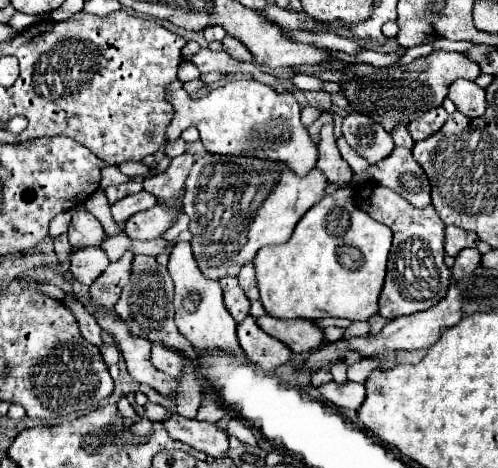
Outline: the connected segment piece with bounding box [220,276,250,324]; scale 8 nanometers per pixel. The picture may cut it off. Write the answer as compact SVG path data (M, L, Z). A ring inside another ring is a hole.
M222 278L220 286L224 290L224 306L232 314L232 318L240 324L250 312L250 300L244 296L242 288L238 286L238 278Z

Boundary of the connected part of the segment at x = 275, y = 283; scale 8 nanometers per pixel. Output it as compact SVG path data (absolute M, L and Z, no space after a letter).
M340 188L314 204L296 224L286 244L266 246L254 258L260 302L274 318L348 318L368 320L378 314L386 260L392 246L388 226L374 222L352 198L352 188Z

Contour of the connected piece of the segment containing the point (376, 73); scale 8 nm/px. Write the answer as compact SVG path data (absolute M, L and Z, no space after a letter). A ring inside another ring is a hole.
M432 50L426 56L416 58L406 66L396 68L374 68L370 64L348 64L346 74L352 74L350 80L342 80L340 88L352 110L358 114L370 116L374 122L384 126L384 130L394 130L400 124L408 124L420 118L424 112L442 106L442 100L448 94L448 88L454 80L476 80L480 76L480 66L472 62L462 52Z

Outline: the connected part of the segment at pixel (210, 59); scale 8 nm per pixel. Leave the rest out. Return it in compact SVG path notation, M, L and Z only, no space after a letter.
M208 48L200 50L198 54L194 54L190 58L190 62L200 70L200 72L224 72L224 74L232 74L232 72L246 72L250 74L254 80L264 82L268 86L274 86L274 90L284 92L286 88L282 88L276 78L272 74L260 72L258 66L254 62L238 62L234 58L230 58L226 52L212 52Z

